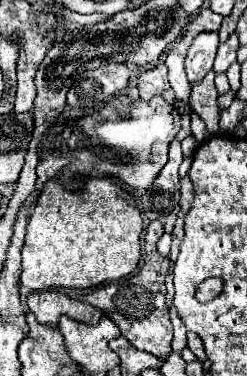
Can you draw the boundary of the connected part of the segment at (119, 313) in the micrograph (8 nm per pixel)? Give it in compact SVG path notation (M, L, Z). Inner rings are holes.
M151 221L145 233L145 247L143 247L143 259L139 265L139 273L133 273L125 277L123 281L113 281L107 287L99 289L89 289L89 291L75 291L75 289L57 289L63 291L79 301L87 301L93 307L101 309L119 329L125 339L131 341L141 351L147 351L155 355L157 359L167 359L171 355L171 339L173 339L173 329L169 321L169 309L165 305L165 277L169 269L169 259L161 257L157 251L157 241L163 235L163 223L161 221Z

